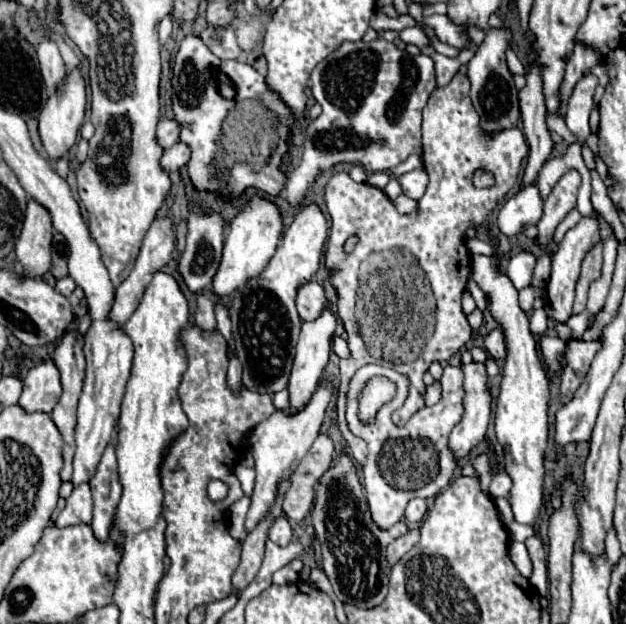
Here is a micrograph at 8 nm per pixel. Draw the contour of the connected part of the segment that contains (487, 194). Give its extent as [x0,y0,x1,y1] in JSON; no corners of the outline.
[326,73,528,465]

